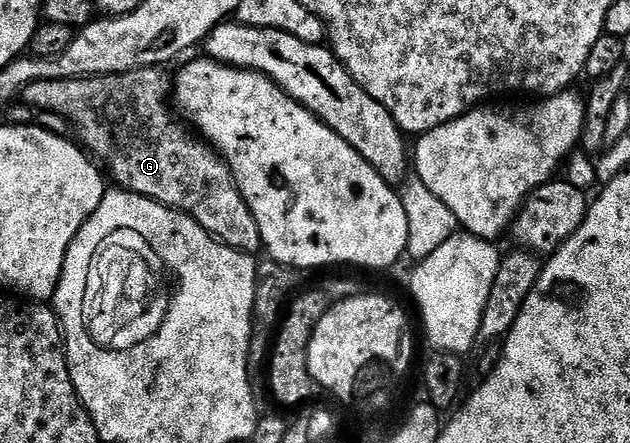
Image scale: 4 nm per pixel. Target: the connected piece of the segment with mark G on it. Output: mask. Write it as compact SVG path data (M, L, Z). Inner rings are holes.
M151 66L131 72L115 72L113 76L83 76L81 80L45 80L29 84L24 90L24 96L27 96L25 99L31 105L38 104L39 113L51 112L69 127L71 124L77 143L95 161L104 165L109 179L113 183L115 180L119 189L147 196L157 204L191 216L205 232L209 232L219 244L227 248L251 254L261 253L263 246L260 226L256 226L256 218L252 210L248 210L248 202L244 202L230 167L207 141L195 135L176 115L172 107L172 80L162 72L165 71L161 67Z

